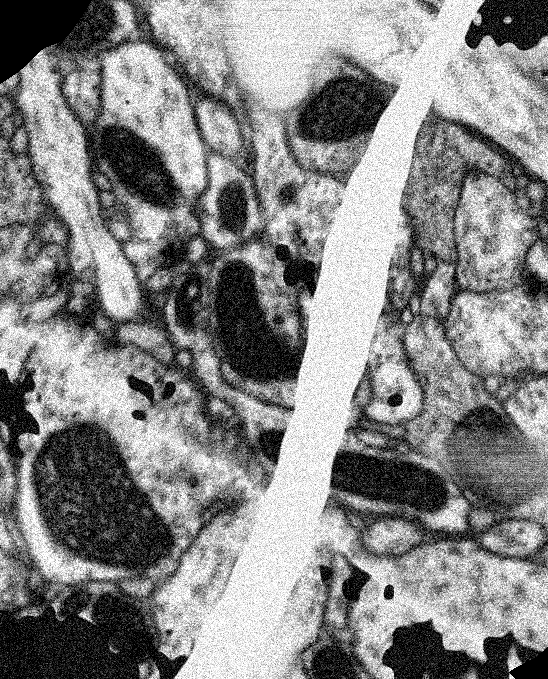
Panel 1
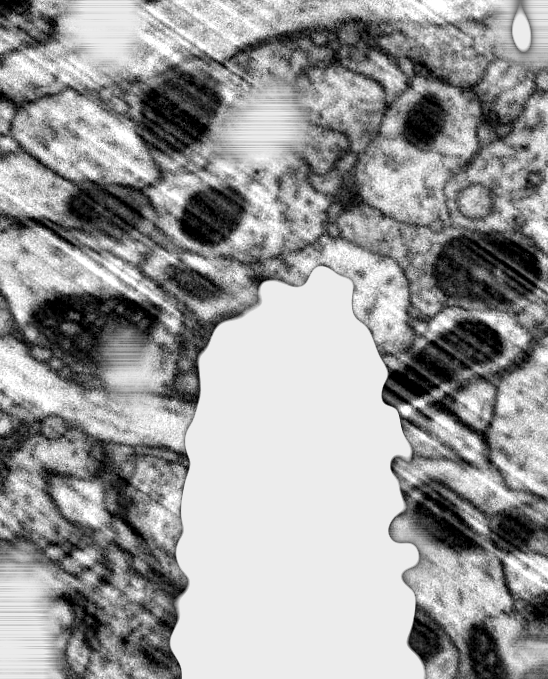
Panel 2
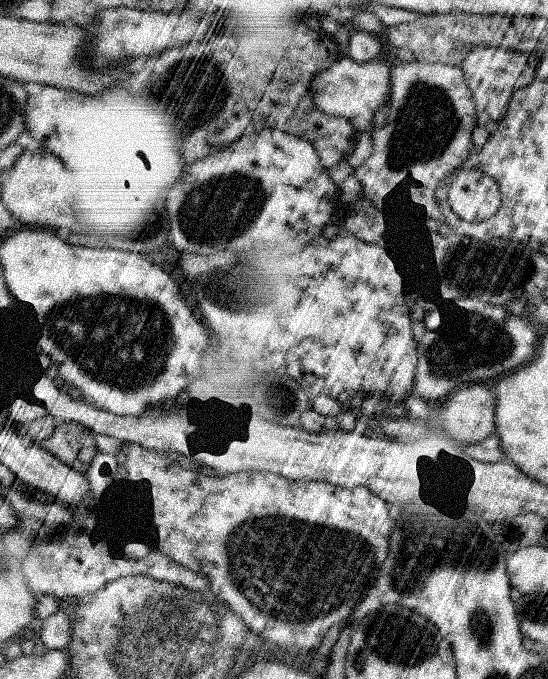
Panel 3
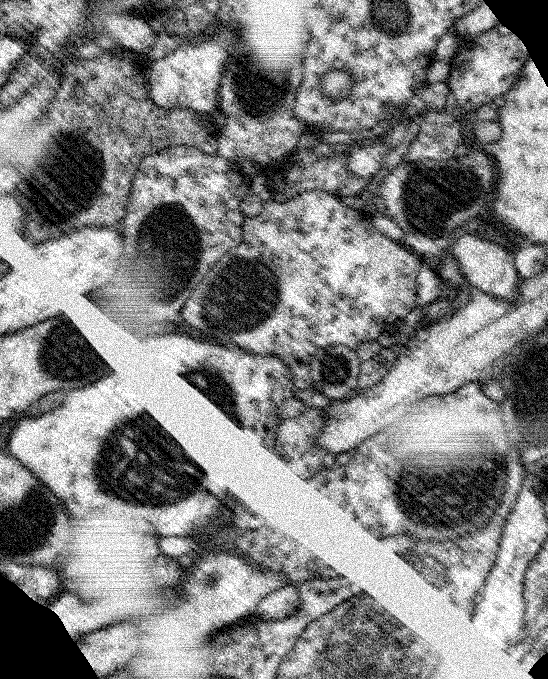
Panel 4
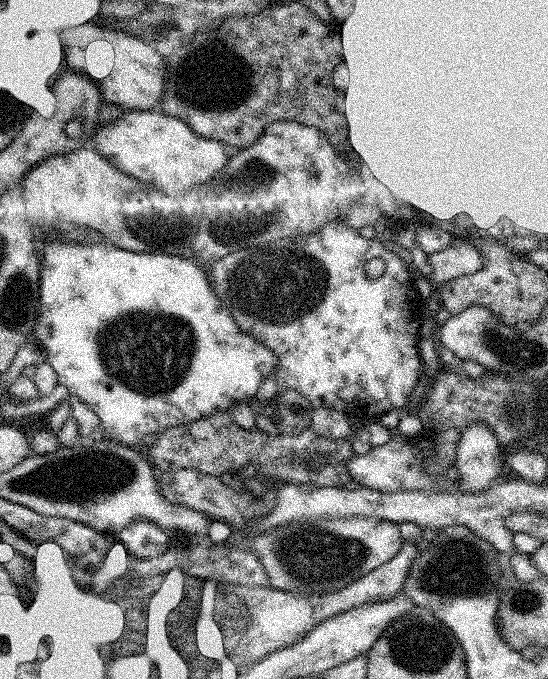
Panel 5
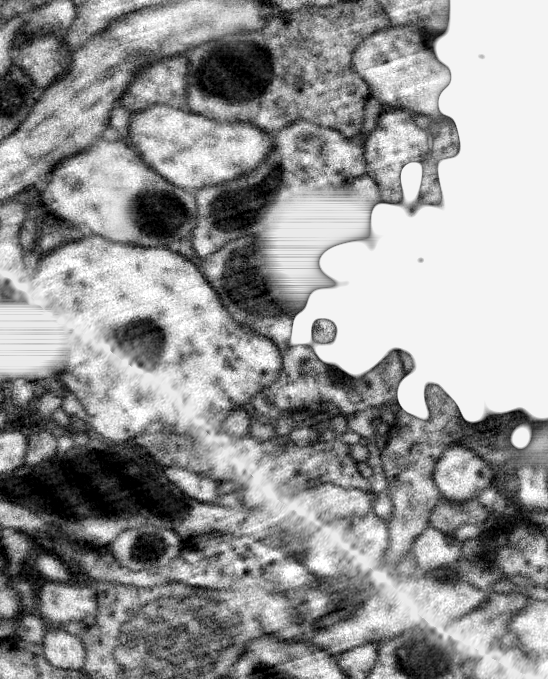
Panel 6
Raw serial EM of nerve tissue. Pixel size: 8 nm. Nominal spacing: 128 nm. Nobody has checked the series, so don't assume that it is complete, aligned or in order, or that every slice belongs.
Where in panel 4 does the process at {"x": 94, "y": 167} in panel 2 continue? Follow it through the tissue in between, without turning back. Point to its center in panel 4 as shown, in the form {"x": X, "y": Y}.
{"x": 83, "y": 261}

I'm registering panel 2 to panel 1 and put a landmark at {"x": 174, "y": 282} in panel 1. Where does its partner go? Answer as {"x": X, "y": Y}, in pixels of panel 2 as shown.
{"x": 184, "y": 368}

